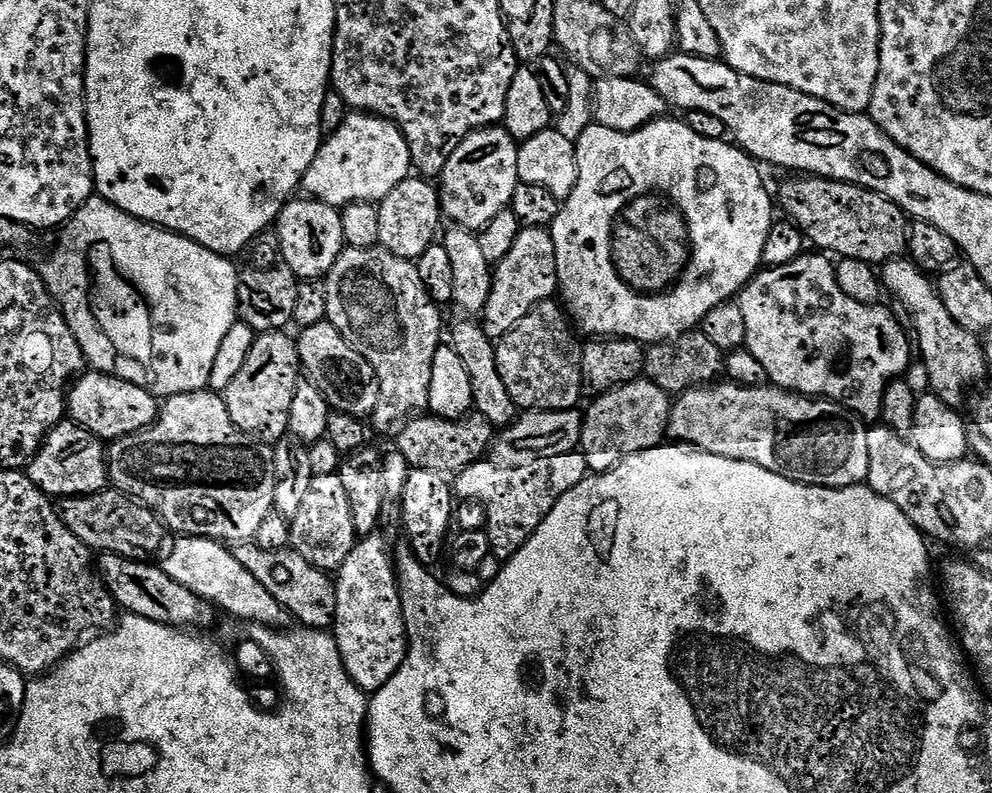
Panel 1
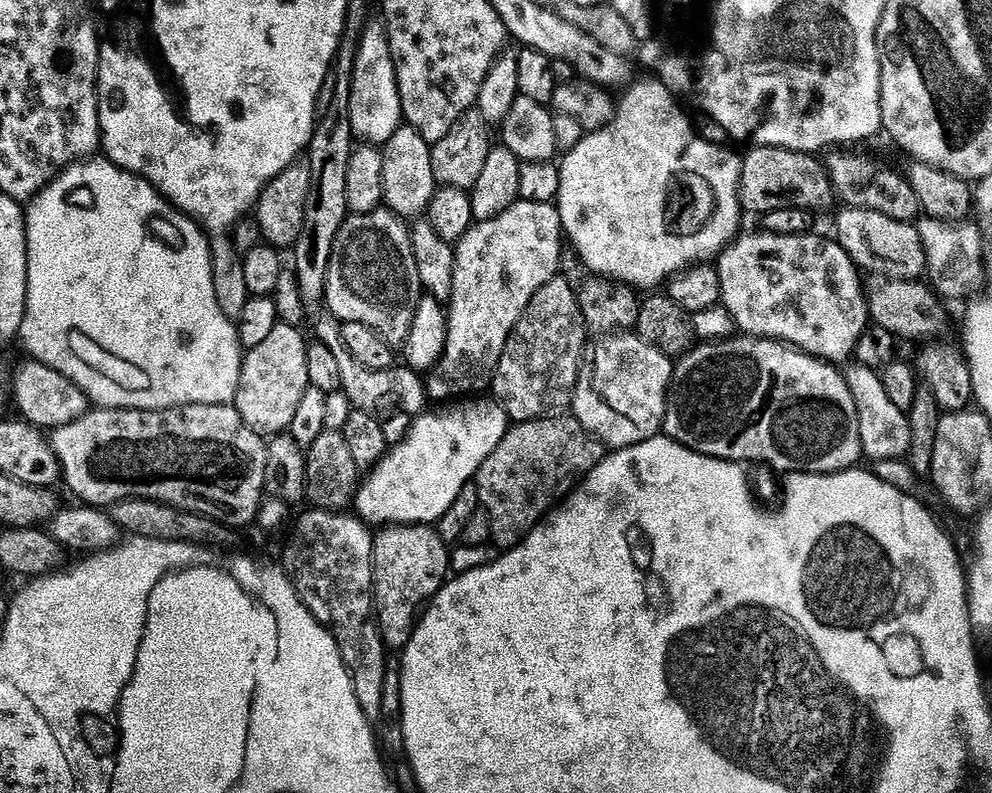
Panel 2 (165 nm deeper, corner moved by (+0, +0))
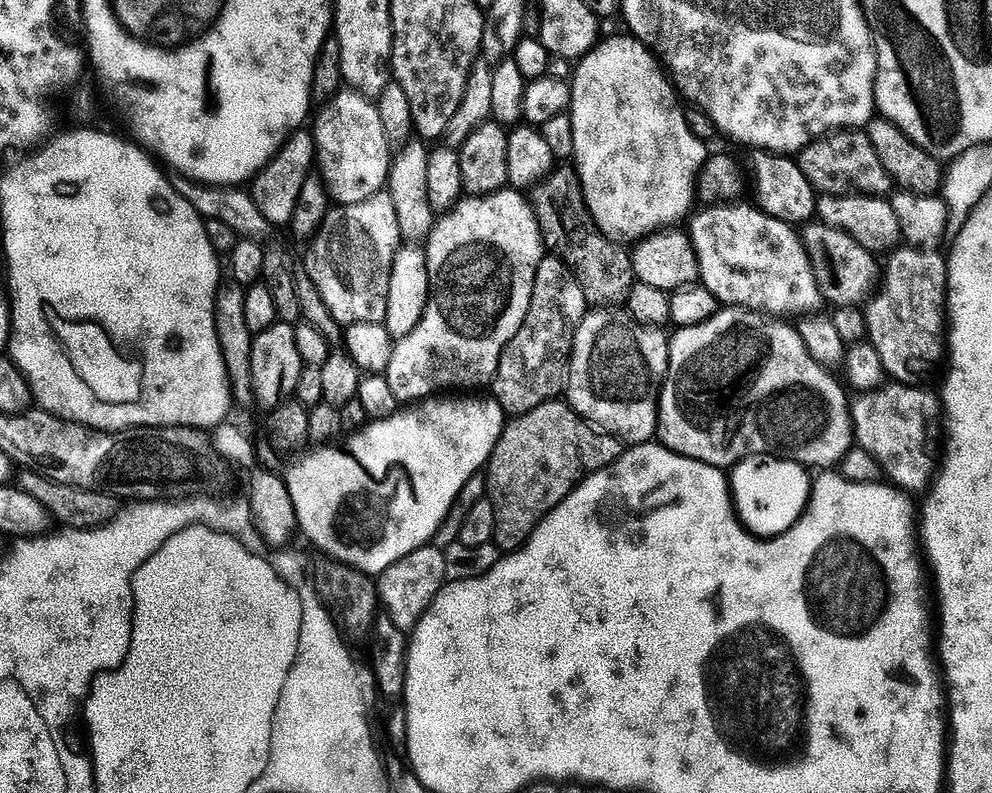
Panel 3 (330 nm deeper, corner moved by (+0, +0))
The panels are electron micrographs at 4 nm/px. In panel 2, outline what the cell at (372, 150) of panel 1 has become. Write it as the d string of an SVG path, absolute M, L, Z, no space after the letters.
M369 23L361 34L354 62L353 89L350 90L350 122L357 141L368 146L383 146L402 127L404 111L398 94L394 58L390 54L388 33L383 23Z

